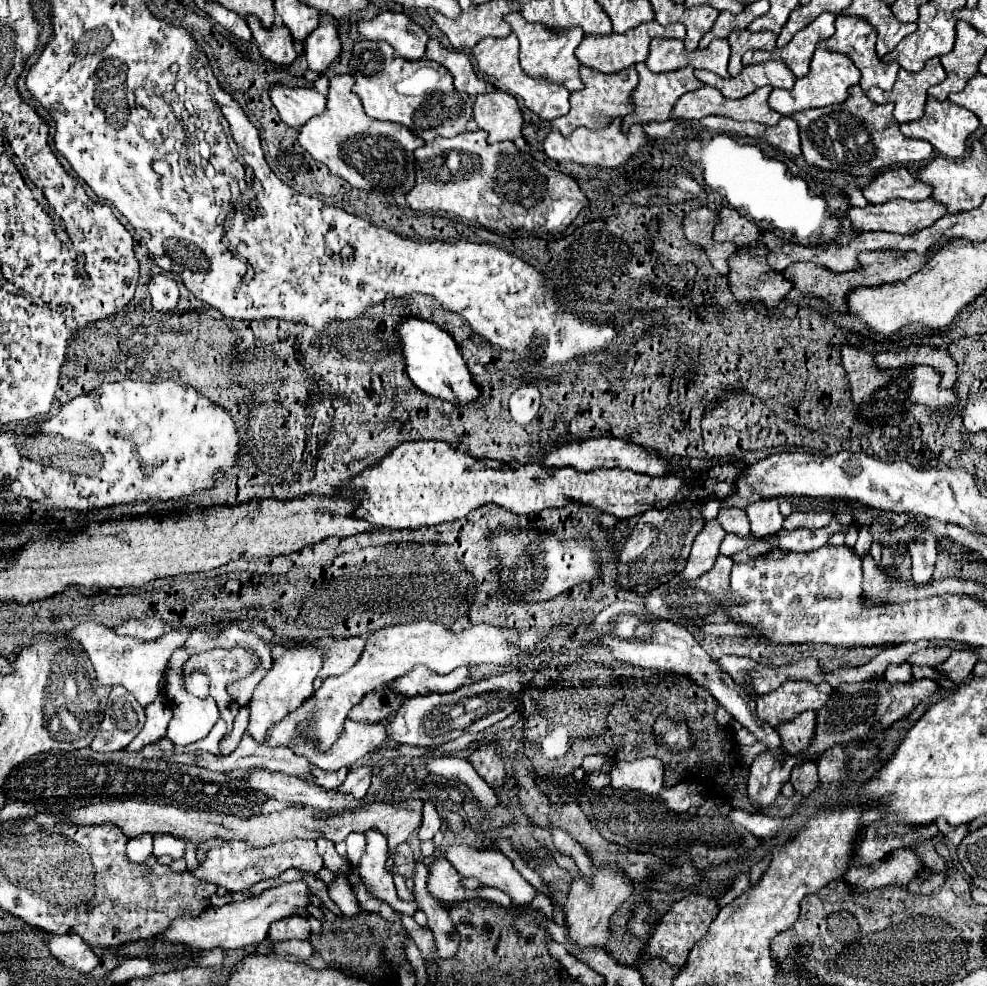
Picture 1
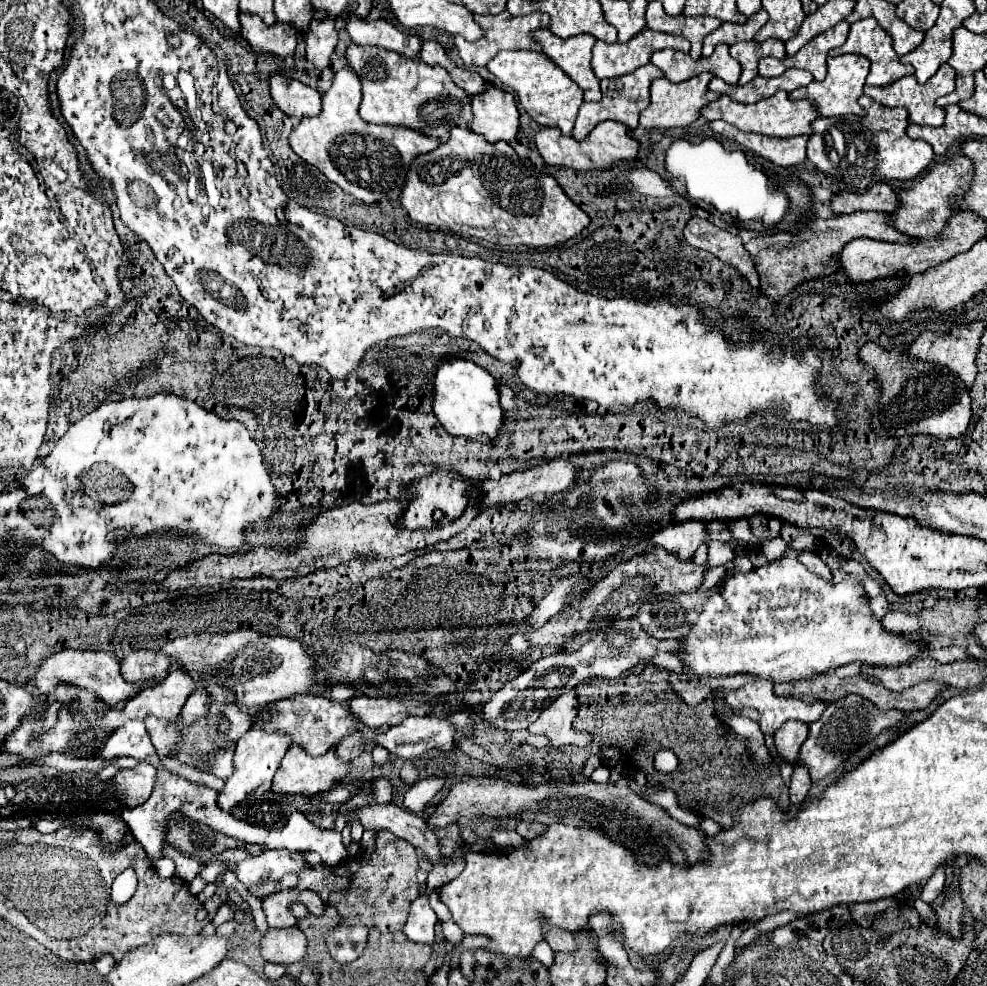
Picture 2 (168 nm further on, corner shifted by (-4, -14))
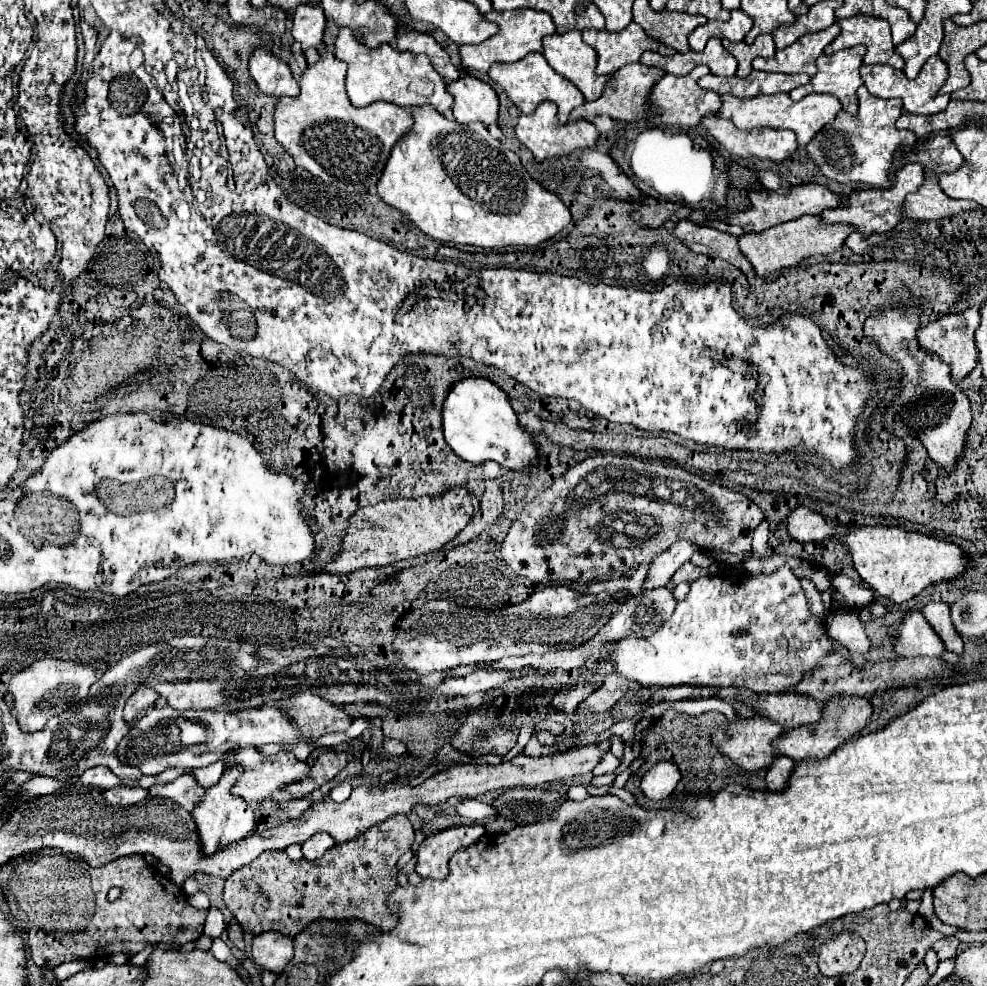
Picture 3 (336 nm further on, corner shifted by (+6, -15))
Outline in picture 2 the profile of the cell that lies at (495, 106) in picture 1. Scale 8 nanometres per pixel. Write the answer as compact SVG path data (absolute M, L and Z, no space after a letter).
M487 87L481 95L471 97L473 121L471 129L483 135L489 143L509 143L519 131L519 111L511 93Z

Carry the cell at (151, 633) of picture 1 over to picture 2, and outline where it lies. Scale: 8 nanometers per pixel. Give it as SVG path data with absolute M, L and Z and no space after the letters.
M133 649L123 657L121 671L127 681L145 683L151 677L163 679L169 673L169 657L157 649Z

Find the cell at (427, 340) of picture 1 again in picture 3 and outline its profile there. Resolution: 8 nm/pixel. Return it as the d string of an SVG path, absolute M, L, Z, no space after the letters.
M467 378L451 388L443 404L443 432L453 452L471 464L493 460L513 472L539 464L539 448L533 436L519 424L509 396L485 378Z

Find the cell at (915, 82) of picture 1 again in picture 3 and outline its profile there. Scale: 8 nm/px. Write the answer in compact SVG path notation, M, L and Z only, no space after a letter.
M931 56L923 64L921 72L915 80L907 80L903 70L895 70L893 66L887 66L887 64L871 64L871 66L863 64L861 78L873 96L877 96L877 98L901 98L905 110L911 114L925 114L925 116L937 114L937 112L947 108L949 98L951 98L949 94L943 94L943 96L939 94L939 88L943 86L943 82L947 78L947 64L939 56Z

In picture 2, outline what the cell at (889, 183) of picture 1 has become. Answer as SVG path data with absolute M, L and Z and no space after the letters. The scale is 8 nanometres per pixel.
M875 183L865 193L839 193L833 203L833 211L837 215L845 213L839 211L839 207L855 207L855 211L885 211L891 213L895 207L899 207L899 197L887 183Z

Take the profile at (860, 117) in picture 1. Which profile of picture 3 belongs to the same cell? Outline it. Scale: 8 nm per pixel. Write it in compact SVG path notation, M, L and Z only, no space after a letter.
M859 86L859 114L851 116L841 110L835 120L825 126L809 144L807 154L817 162L821 172L841 184L863 182L873 188L889 188L889 168L893 162L893 154L901 146L913 146L917 136L909 130L897 130L895 122L903 112L903 102L899 98L877 98L869 94L865 86Z

